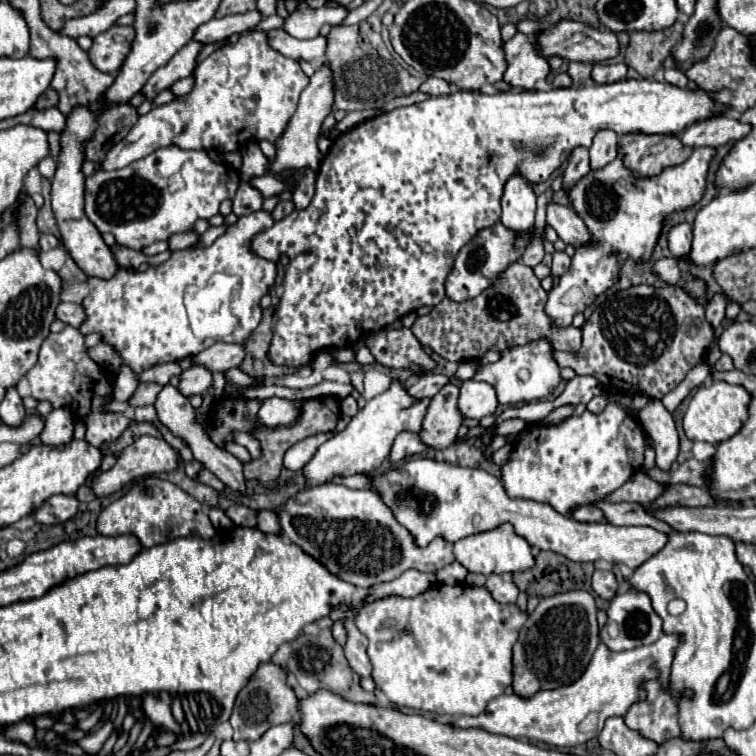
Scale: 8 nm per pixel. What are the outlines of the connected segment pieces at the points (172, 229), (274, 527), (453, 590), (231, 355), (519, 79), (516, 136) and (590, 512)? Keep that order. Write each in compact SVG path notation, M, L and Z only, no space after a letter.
M163 147L117 171L95 171L85 183L85 215L99 233L113 233L119 245L141 251L155 241L183 233L197 219L219 213L223 199L233 199L241 183L239 171L213 161L205 151Z
M259 509L257 511L257 525L255 525L255 529L265 531L265 533L273 533L273 535L283 535L281 523L279 523L277 513L273 509Z
M433 585L425 593L403 599L387 597L367 603L357 615L357 629L369 639L367 655L373 665L377 687L397 707L411 707L433 715L479 715L487 703L499 697L511 685L511 647L527 615L517 605L497 603L485 587L469 585Z
M215 343L213 347L197 353L191 357L193 365L203 365L209 371L217 373L217 371L227 371L231 367L239 367L239 363L243 361L245 351L241 345L235 343Z
M517 33L513 39L509 39L505 43L505 61L509 63L509 67L505 69L505 83L511 85L513 89L535 89L535 85L539 81L545 81L549 77L549 63L545 57L539 55L537 45L533 43L533 39L529 35Z
M623 79L617 83L589 85L583 89L571 87L571 89L549 89L549 91L507 91L507 93L493 93L493 95L483 95L483 93L473 93L473 91L455 91L445 97L429 97L429 99L409 105L409 107L397 107L389 113L371 117L345 133L339 133L333 139L327 155L321 161L321 167L317 173L317 189L315 189L311 203L305 209L295 209L291 215L277 221L271 229L255 235L253 245L251 245L259 257L269 259L269 261L279 261L281 255L289 257L289 267L287 267L285 279L283 279L283 295L279 299L279 309L277 309L279 321L275 321L273 337L271 337L271 345L269 345L269 359L275 365L299 367L303 363L309 363L315 357L315 353L319 353L319 351L351 347L359 339L363 339L367 333L379 331L379 329L399 321L407 313L417 311L423 305L435 307L437 303L441 303L441 299L445 297L445 279L455 263L459 249L465 243L469 243L469 239L473 239L473 235L477 235L477 231L481 231L485 227L493 227L493 223L499 221L501 195L503 195L505 183L509 181L509 175L519 171L519 175L525 175L525 179L529 179L531 185L537 185L541 181L547 181L571 157L571 151L575 147L579 147L579 145L591 147L593 137L601 129L611 129L617 135L627 135L627 133L679 135L685 127L689 127L689 123L697 123L697 119L709 119L709 115L717 115L717 111L725 113L727 107L717 103L703 89L689 89L689 87L681 89L671 83L661 83L661 81L653 81L653 79Z
M581 505L579 509L575 509L575 511L571 513L571 517L577 519L577 521L597 523L597 521L603 519L603 511L601 511L599 507L595 507L595 505Z

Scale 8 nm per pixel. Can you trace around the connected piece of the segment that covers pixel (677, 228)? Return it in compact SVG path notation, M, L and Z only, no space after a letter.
M689 223L673 225L667 233L667 243L673 257L687 255L691 249L691 225Z

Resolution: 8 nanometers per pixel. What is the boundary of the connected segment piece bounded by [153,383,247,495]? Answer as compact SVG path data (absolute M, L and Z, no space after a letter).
M167 383L167 385L161 387L161 391L159 391L153 407L155 407L155 411L157 411L157 421L163 423L175 437L183 439L183 441L187 443L187 447L191 449L193 457L195 457L205 469L209 469L215 477L219 477L229 489L245 495L245 489L247 489L247 487L245 487L245 477L243 477L243 465L241 465L241 461L239 461L237 457L233 457L231 453L227 453L223 447L215 445L215 443L209 439L209 433L205 431L205 425L197 421L195 409L193 409L193 405L189 403L187 397L183 397L173 385Z

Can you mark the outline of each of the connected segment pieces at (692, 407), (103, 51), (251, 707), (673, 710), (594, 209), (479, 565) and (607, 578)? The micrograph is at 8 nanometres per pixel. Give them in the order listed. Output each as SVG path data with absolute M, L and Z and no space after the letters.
M711 381L707 385L701 385L695 391L683 417L685 435L691 441L705 441L713 445L727 441L741 429L741 425L749 417L749 401L751 401L751 395L741 385L729 385L725 381Z
M113 25L109 31L99 33L93 39L93 45L87 53L93 67L103 73L115 75L129 53L133 35L135 35L133 27L117 27L117 25Z
M263 663L251 677L249 683L239 691L235 709L231 715L231 725L235 729L233 739L247 739L247 741L257 741L261 735L271 727L271 725L281 725L281 723L291 723L295 721L299 713L299 699L295 697L293 689L287 685L287 671L273 665L273 663Z
M647 681L647 701L635 703L623 717L627 727L639 731L643 737L655 743L679 737L681 727L677 719L677 697L671 689L663 689L657 681Z
M711 147L693 149L685 163L669 167L661 175L649 179L635 179L631 171L625 169L621 157L617 157L607 167L589 171L569 191L573 209L583 217L585 225L593 233L593 239L589 245L575 251L569 271L549 291L545 313L549 319L553 319L555 327L569 327L577 313L583 313L603 291L615 285L619 269L627 259L645 261L651 257L651 251L661 233L663 217L673 211L687 209L699 203L703 197L705 177L713 153L715 149Z
M503 523L501 527L495 527L491 531L481 531L475 535L469 535L461 541L455 543L453 547L455 559L471 573L483 573L483 575L491 575L491 573L515 573L515 571L527 571L535 565L535 557L531 553L531 545L521 539L515 531L513 525Z
M595 569L593 573L593 591L603 599L613 599L617 593L617 581L611 571Z

